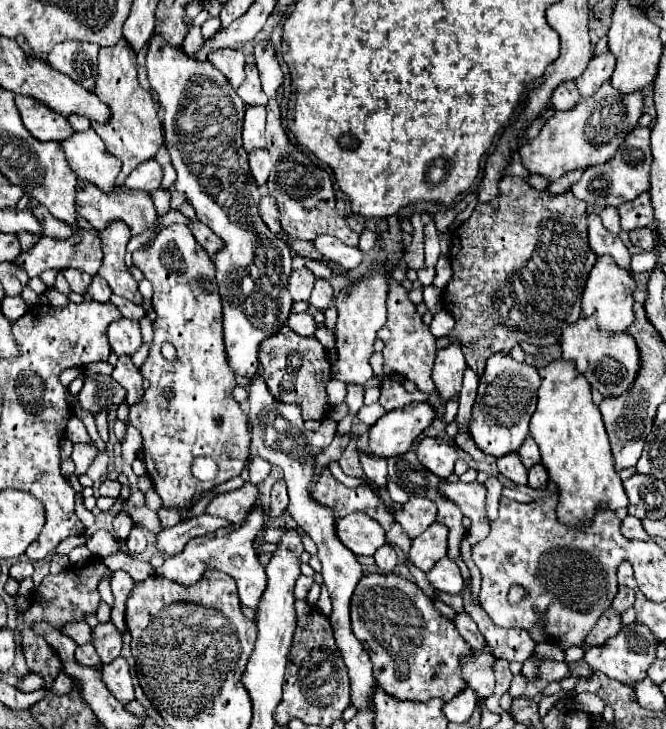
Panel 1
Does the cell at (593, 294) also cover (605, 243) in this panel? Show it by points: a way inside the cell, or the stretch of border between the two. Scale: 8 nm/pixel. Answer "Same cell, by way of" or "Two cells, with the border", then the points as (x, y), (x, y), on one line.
Two cells, with the border (599, 258), (603, 256), (610, 256), (615, 261), (615, 264), (618, 265), (619, 268), (625, 269), (627, 272), (631, 272)

